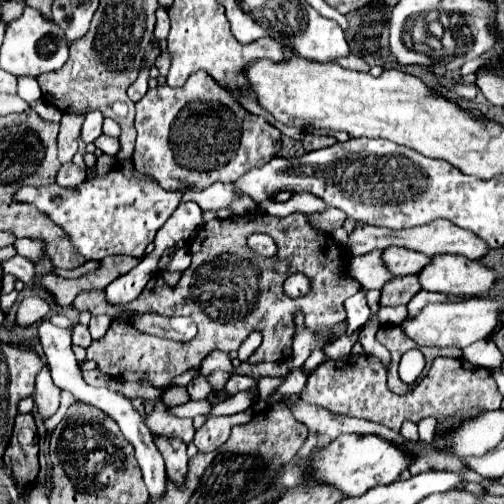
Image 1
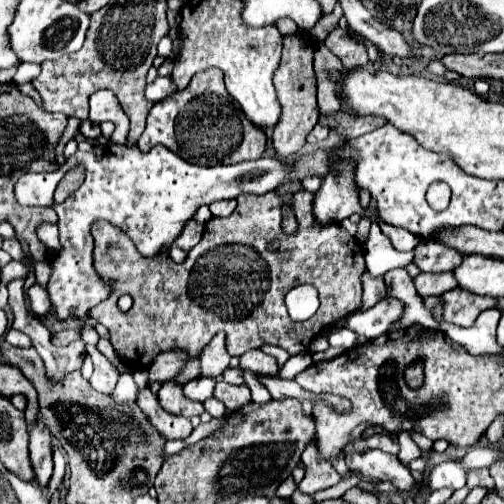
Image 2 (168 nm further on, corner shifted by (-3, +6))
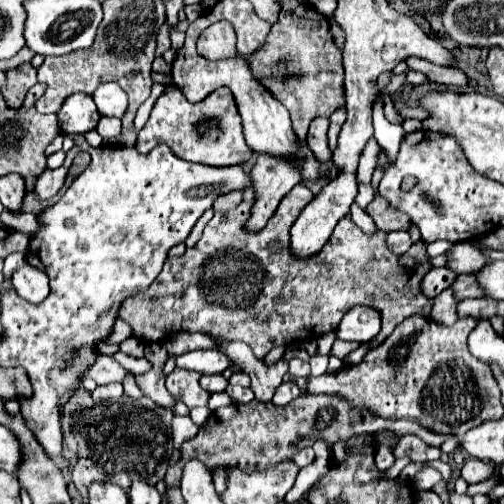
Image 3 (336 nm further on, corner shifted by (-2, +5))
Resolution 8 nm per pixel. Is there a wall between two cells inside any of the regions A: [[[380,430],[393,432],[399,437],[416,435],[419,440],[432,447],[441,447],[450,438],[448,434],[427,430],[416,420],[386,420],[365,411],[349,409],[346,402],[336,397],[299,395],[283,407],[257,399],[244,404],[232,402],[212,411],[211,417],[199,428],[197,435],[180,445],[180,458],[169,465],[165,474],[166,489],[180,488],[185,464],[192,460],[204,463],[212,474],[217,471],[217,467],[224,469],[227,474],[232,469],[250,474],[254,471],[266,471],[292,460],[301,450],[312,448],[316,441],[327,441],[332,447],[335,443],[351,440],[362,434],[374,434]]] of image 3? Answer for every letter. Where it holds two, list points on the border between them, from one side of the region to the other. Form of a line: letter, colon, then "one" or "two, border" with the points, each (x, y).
A: one

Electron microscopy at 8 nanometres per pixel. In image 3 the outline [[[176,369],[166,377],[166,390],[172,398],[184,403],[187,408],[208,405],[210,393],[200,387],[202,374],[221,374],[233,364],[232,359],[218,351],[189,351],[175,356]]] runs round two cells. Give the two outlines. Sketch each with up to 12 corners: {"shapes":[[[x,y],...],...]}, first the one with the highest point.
{"shapes":[[[218,351],[175,356],[176,368],[221,374],[233,364]],[[176,368],[166,390],[187,408],[208,405],[202,373]]]}

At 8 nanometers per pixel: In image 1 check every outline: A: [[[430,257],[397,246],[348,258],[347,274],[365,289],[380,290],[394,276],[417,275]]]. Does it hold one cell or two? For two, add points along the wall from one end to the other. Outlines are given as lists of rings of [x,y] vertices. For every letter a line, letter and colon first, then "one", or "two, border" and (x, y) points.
A: two, border (380, 251), (379, 259), (393, 276)

